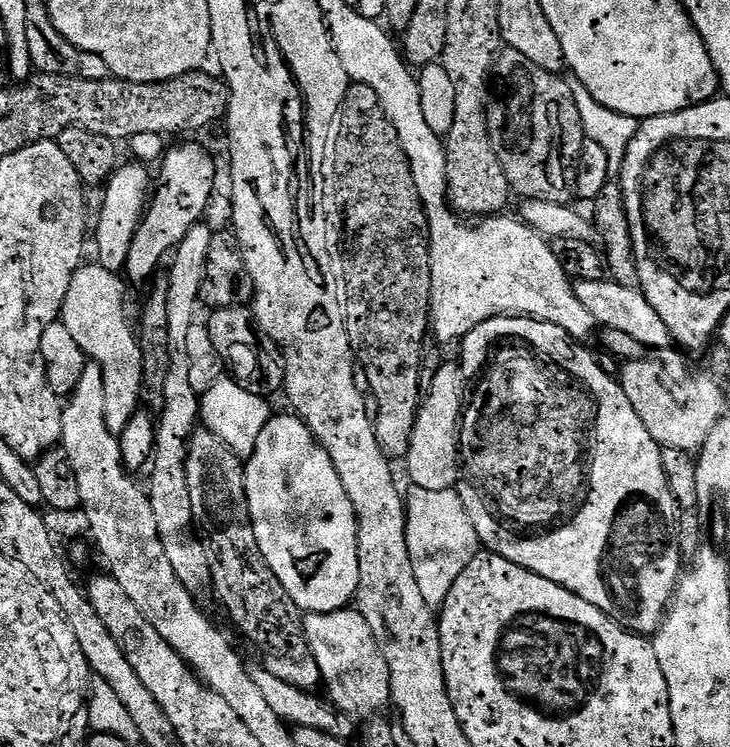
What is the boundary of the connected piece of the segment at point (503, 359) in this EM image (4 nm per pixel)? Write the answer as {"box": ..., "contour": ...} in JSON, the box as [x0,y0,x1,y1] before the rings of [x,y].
{"box":[464,316,682,637],"contour":[[[495,316],[486,322],[482,322],[482,326],[474,326],[474,330],[470,330],[470,334],[464,338],[468,342],[469,362],[474,362],[474,357],[476,356],[488,356],[488,364],[484,364],[484,372],[480,372],[480,380],[484,380],[484,384],[480,384],[480,396],[476,396],[476,408],[472,408],[472,416],[468,416],[468,428],[472,428],[472,424],[476,424],[476,420],[484,420],[484,416],[488,416],[488,408],[500,408],[500,404],[504,404],[504,408],[500,408],[500,420],[504,420],[504,424],[500,424],[500,444],[496,444],[496,448],[492,448],[492,452],[484,452],[484,448],[480,448],[480,452],[472,452],[472,448],[468,448],[468,444],[464,444],[464,452],[468,452],[468,464],[472,464],[472,456],[476,456],[476,464],[472,464],[472,476],[476,476],[476,481],[470,484],[469,492],[466,492],[466,503],[468,505],[468,513],[470,514],[470,522],[474,522],[474,530],[478,534],[481,545],[487,551],[496,552],[502,558],[506,558],[523,568],[528,568],[534,574],[538,574],[542,578],[546,578],[574,594],[578,594],[578,598],[590,602],[590,606],[598,606],[598,610],[602,610],[602,614],[606,614],[611,620],[616,621],[621,628],[635,632],[637,636],[651,637],[659,630],[660,623],[664,621],[664,614],[668,611],[668,606],[672,602],[672,595],[676,592],[676,586],[680,583],[682,575],[682,567],[680,568],[682,553],[680,550],[679,530],[682,508],[680,509],[676,505],[676,496],[672,493],[671,486],[668,485],[668,472],[664,469],[665,453],[660,445],[654,442],[654,438],[650,438],[650,430],[646,430],[646,426],[642,426],[642,418],[638,418],[634,406],[630,406],[630,398],[626,398],[626,394],[621,390],[619,379],[606,374],[602,366],[598,366],[595,355],[591,351],[588,353],[584,349],[587,347],[583,343],[577,342],[571,336],[568,336],[566,330],[562,330],[562,326],[551,324],[550,322],[542,322],[541,320],[531,320],[529,316]]]}

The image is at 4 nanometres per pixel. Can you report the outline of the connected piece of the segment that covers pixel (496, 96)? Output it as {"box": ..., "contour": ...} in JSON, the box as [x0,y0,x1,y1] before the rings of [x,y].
{"box":[488,47,586,205],"contour":[[[505,47],[492,66],[488,129],[494,154],[498,154],[498,162],[502,162],[509,189],[515,195],[517,192],[524,200],[567,205],[573,203],[576,196],[576,169],[586,137],[578,106],[574,102],[574,94],[570,94],[570,86],[563,75],[542,70],[542,66],[534,66],[530,58],[518,54],[518,50]]]}

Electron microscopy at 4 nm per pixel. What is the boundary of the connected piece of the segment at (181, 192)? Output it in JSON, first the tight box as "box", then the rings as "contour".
{"box":[123,144,216,284],"contour":[[[176,144],[165,151],[162,159],[159,161],[160,177],[155,177],[154,191],[145,207],[144,214],[140,218],[140,225],[130,242],[130,254],[126,258],[123,271],[128,272],[127,279],[140,284],[151,281],[152,277],[165,263],[166,257],[175,252],[176,247],[190,234],[190,230],[196,224],[205,219],[204,215],[208,212],[208,203],[212,200],[212,191],[216,188],[216,160],[200,144]]]}

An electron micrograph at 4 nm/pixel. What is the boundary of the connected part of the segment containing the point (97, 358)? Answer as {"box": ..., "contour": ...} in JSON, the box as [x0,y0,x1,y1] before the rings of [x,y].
{"box":[62,262,142,438],"contour":[[[99,262],[91,263],[85,263],[76,271],[70,282],[70,290],[66,290],[62,323],[66,326],[66,330],[70,330],[70,335],[74,337],[74,342],[78,342],[85,357],[102,370],[102,378],[106,386],[106,406],[104,407],[106,426],[110,426],[110,434],[119,438],[126,430],[126,426],[130,426],[130,418],[142,404],[142,353],[139,350],[137,329],[134,327],[133,317],[132,320],[128,317],[128,292],[124,289],[125,281],[123,279],[120,281],[121,277],[117,273],[106,270]]]}

